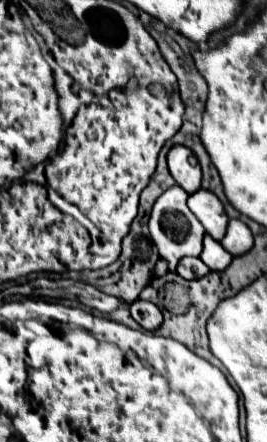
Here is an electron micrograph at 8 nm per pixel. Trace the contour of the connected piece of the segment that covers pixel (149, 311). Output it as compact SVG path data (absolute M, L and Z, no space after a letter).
M135 300L131 302L129 306L129 312L133 316L133 320L143 326L145 330L157 330L163 322L163 316L159 312L159 308L151 302L145 302L145 300Z

